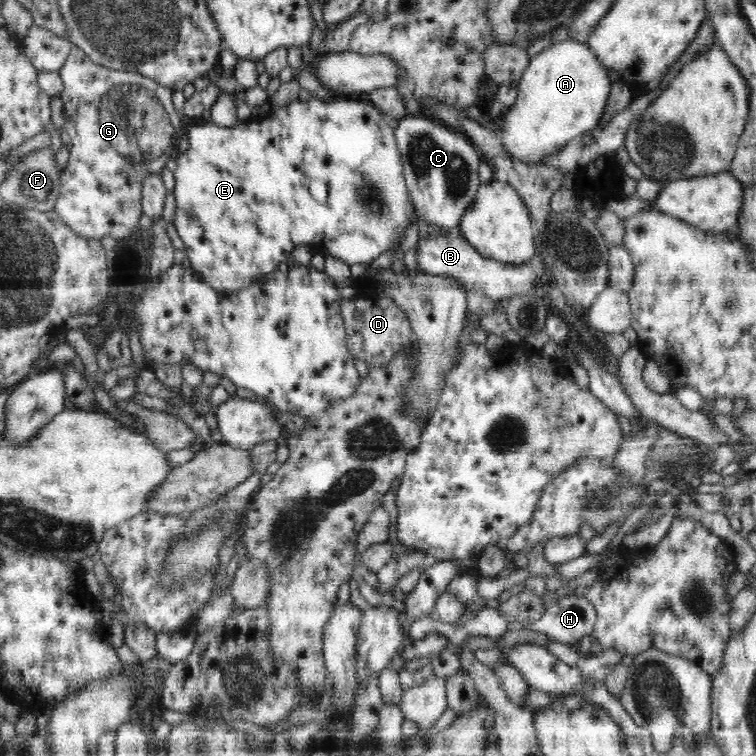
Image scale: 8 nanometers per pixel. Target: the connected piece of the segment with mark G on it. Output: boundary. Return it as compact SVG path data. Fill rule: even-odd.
M71 44L72 48L66 62L59 68L59 74L64 82L64 88L58 96L63 102L63 112L65 113L65 123L63 124L66 134L71 138L71 149L69 149L69 160L65 168L60 169L60 188L58 198L55 202L56 214L66 223L66 225L79 236L101 239L102 237L110 236L116 241L120 241L123 238L131 237L136 234L135 228L138 223L138 219L142 216L143 208L141 205L141 198L143 193L143 182L145 176L148 173L160 174L163 166L168 166L170 171L175 170L174 161L171 160L172 154L178 154L173 149L174 139L180 131L180 121L182 120L181 114L179 114L172 105L173 91L170 88L166 88L151 80L142 74L138 74L134 71L114 70L104 65L96 64L94 61L88 59L88 55L82 53L82 49L78 46Z

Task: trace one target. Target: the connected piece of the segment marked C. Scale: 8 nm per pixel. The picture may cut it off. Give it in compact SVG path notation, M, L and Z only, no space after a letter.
M408 113L399 119L395 139L417 220L425 220L449 232L457 231L462 215L474 204L481 185L477 148L464 133L419 113Z

